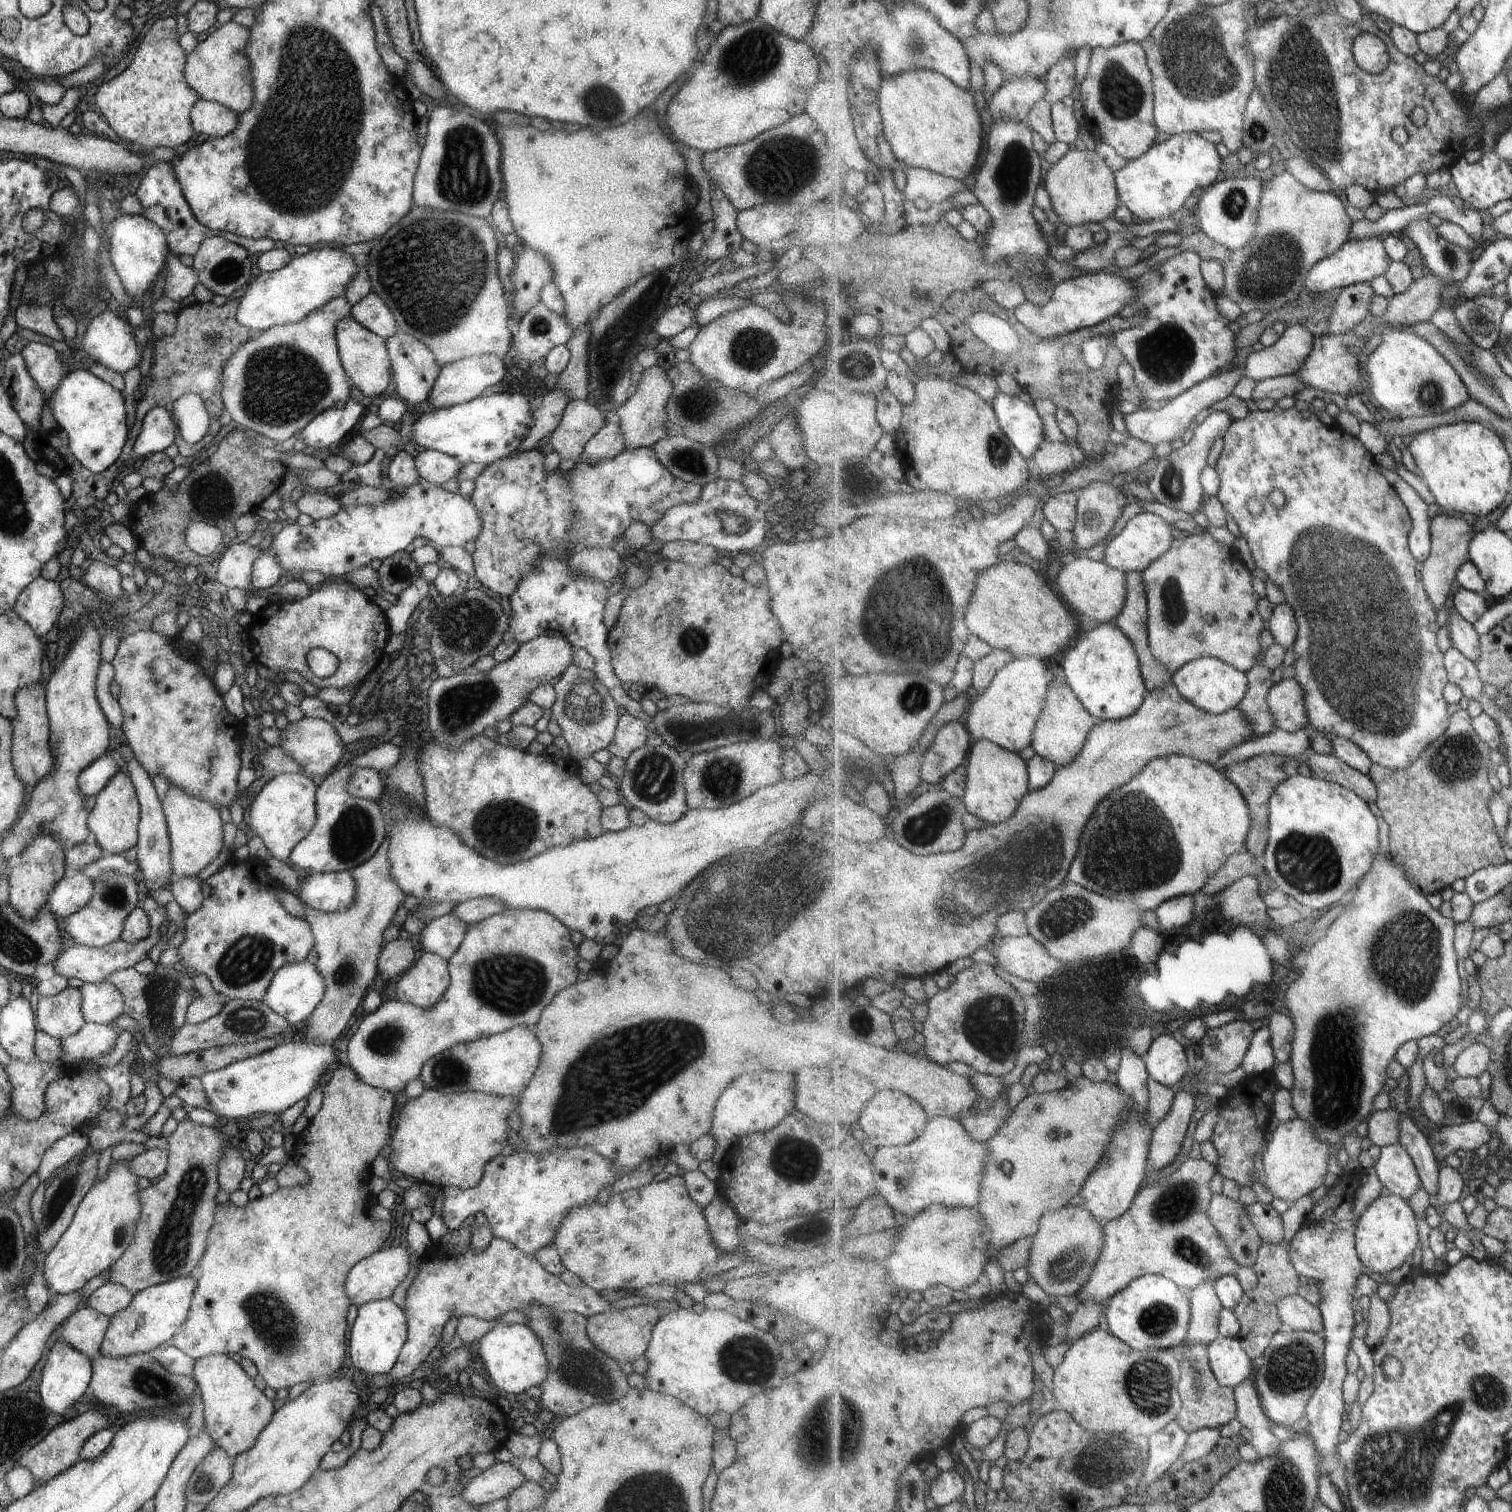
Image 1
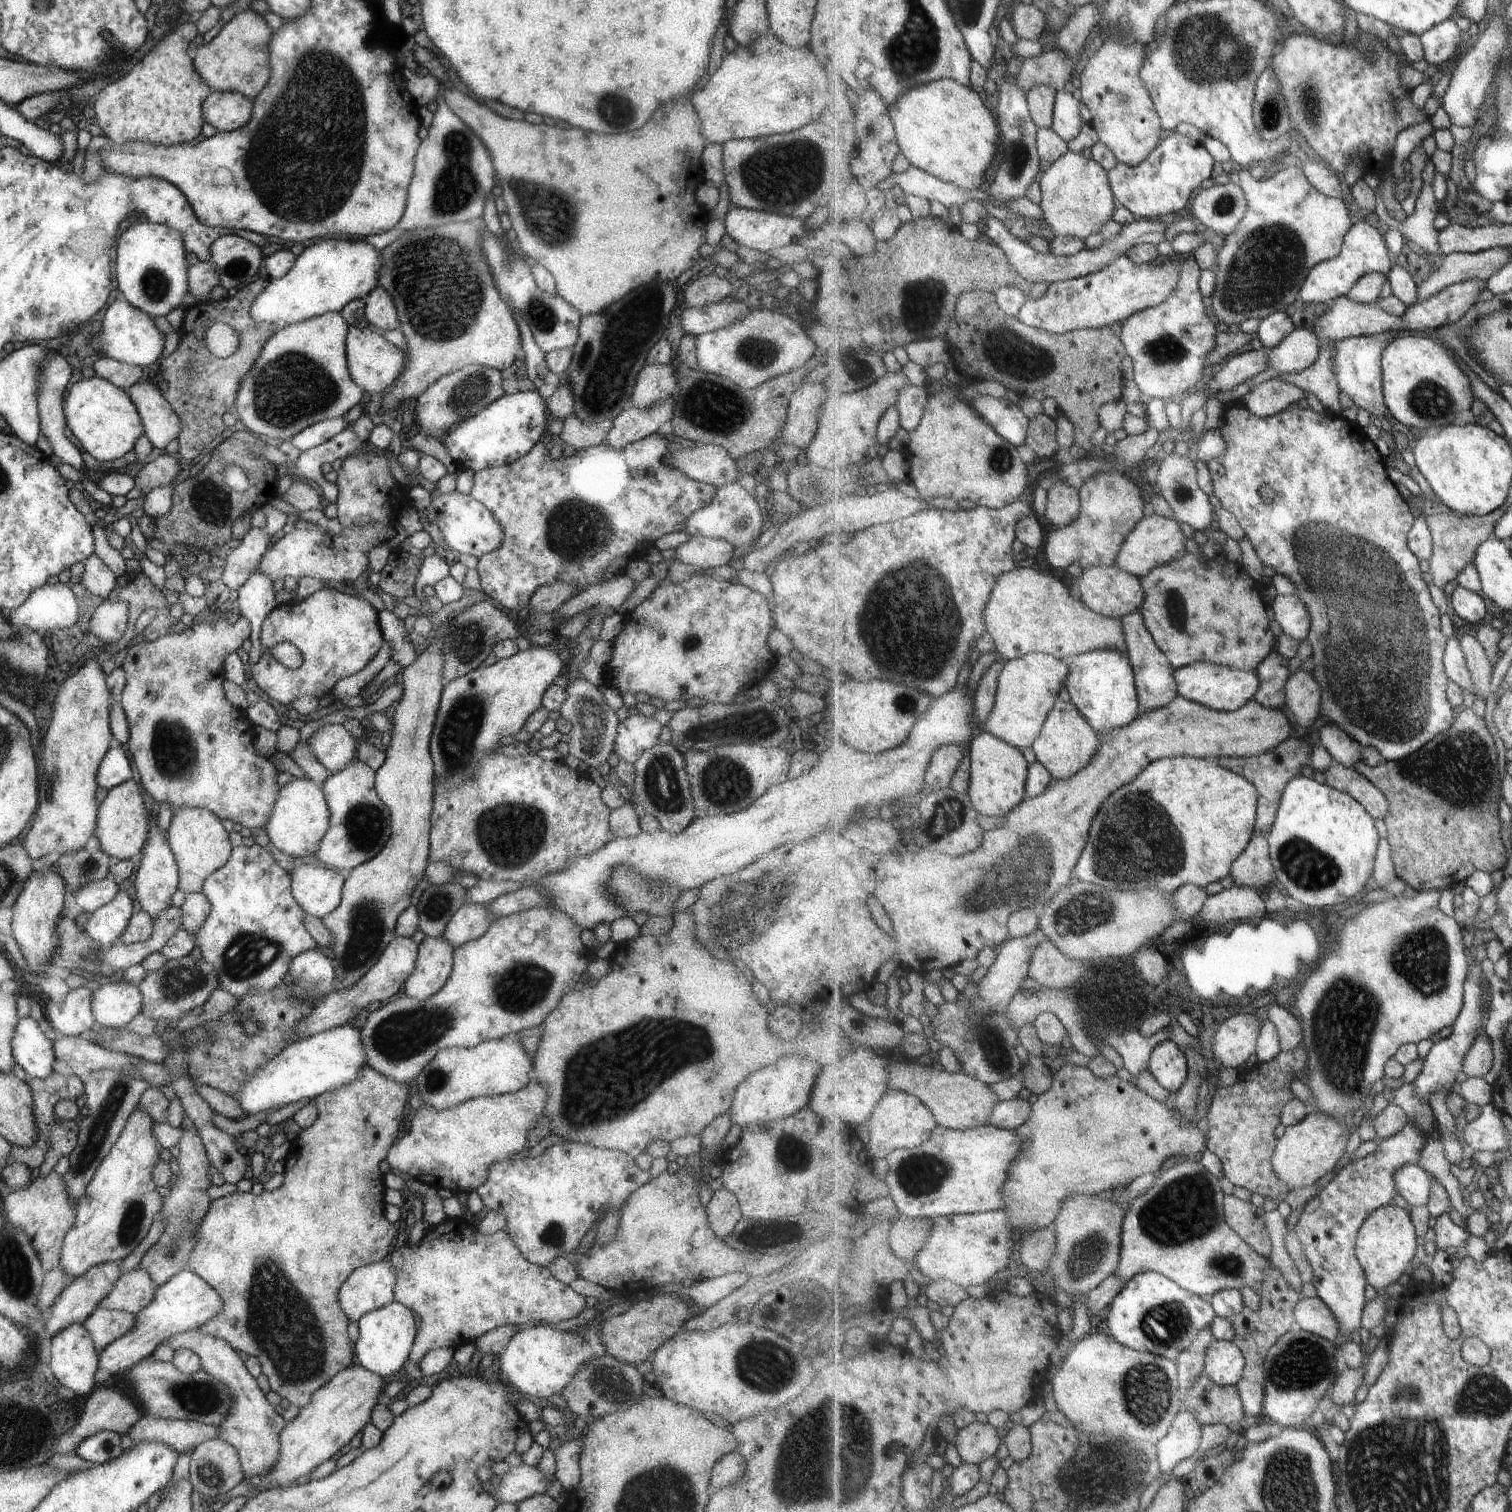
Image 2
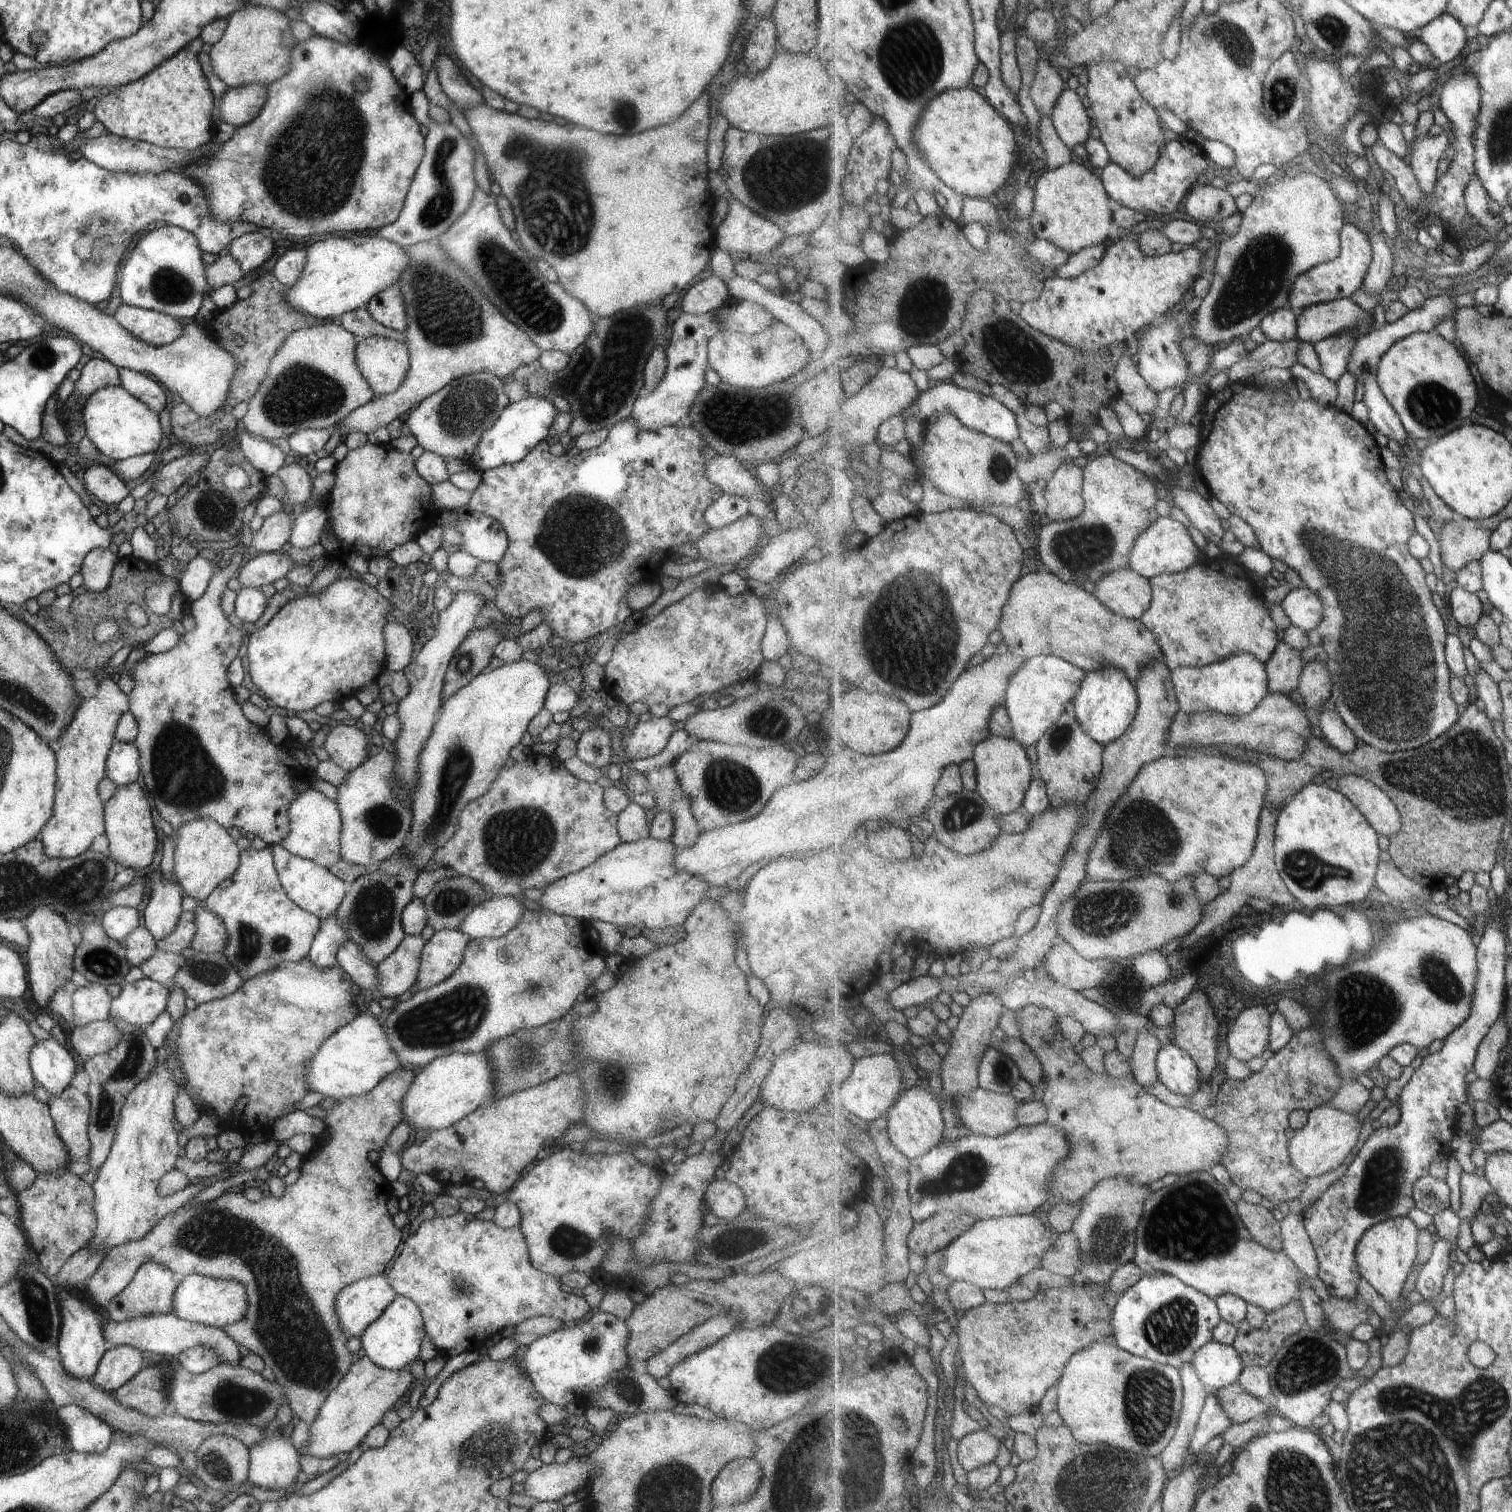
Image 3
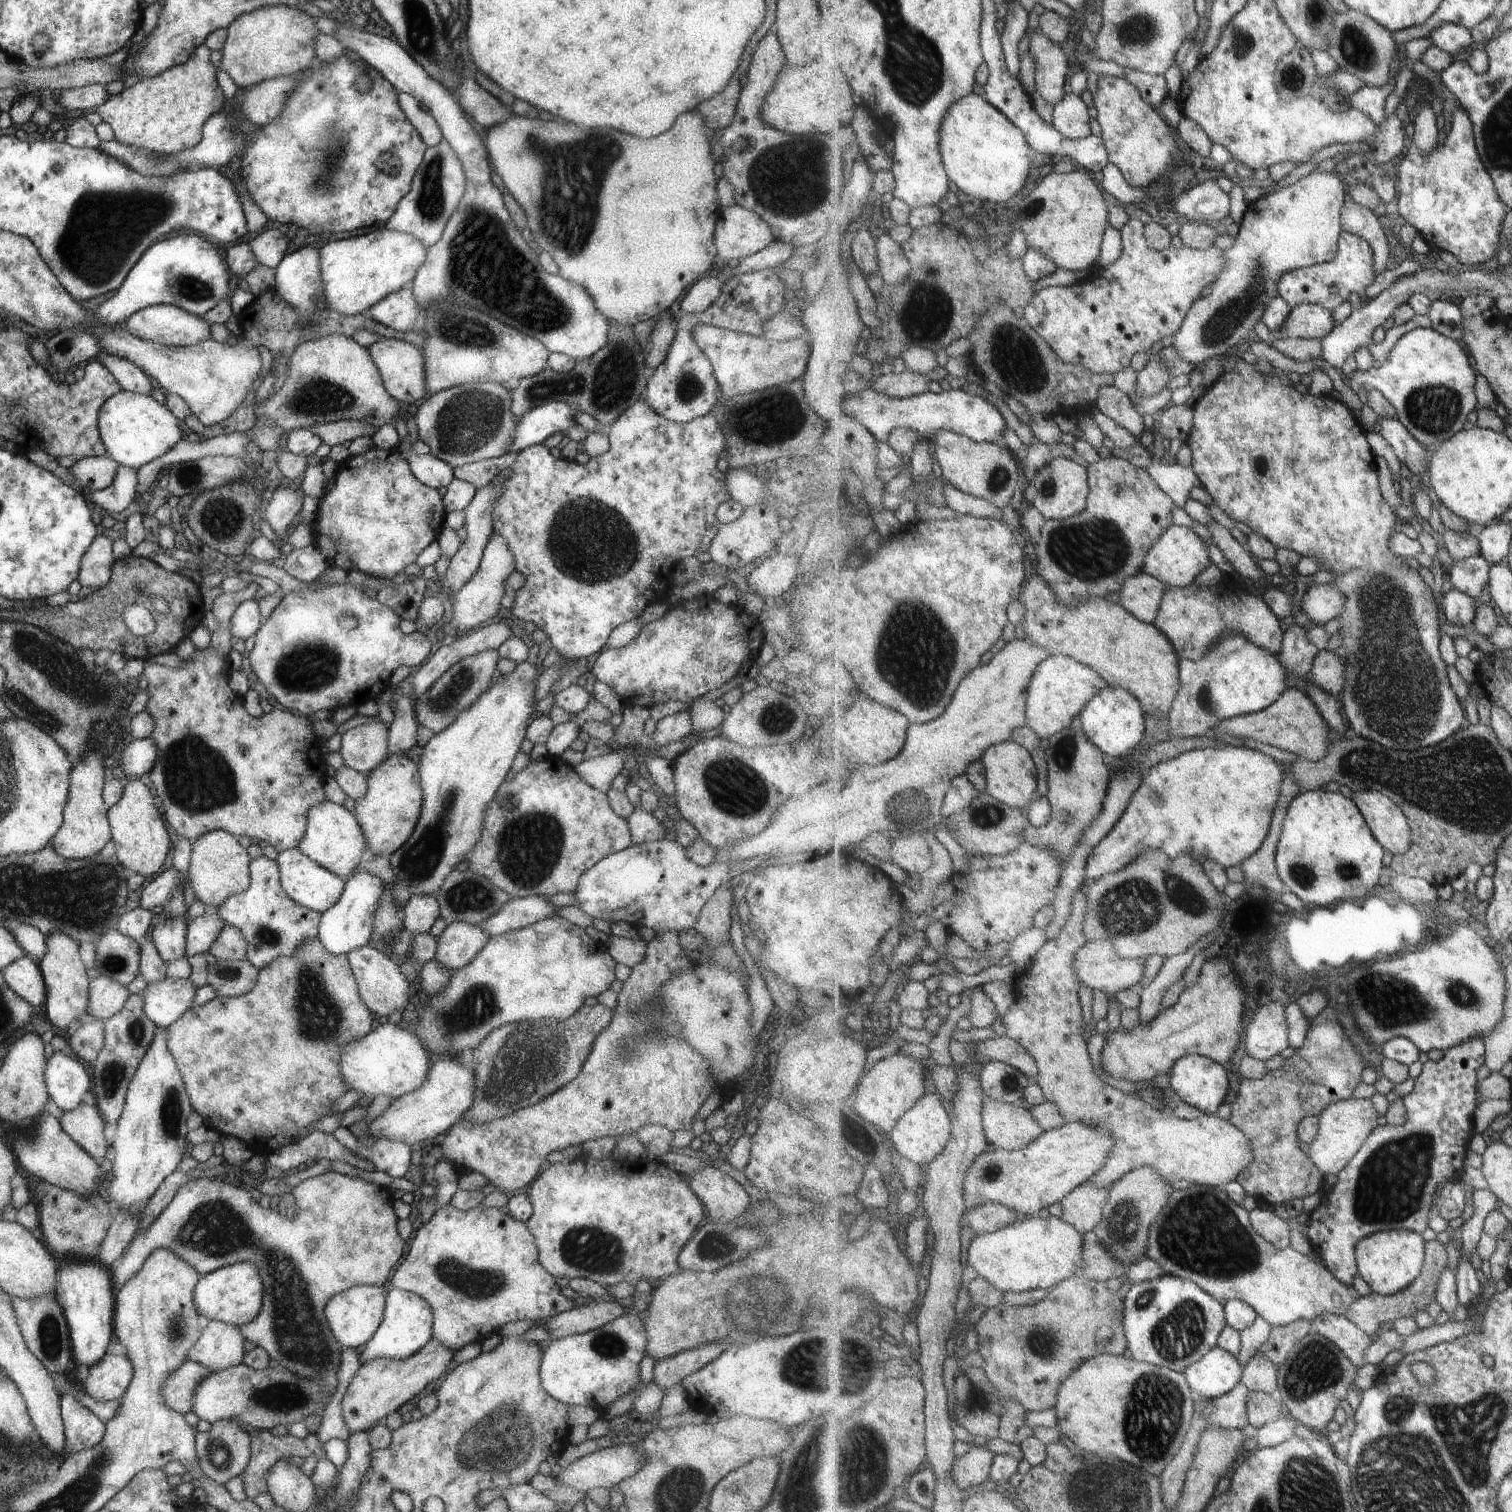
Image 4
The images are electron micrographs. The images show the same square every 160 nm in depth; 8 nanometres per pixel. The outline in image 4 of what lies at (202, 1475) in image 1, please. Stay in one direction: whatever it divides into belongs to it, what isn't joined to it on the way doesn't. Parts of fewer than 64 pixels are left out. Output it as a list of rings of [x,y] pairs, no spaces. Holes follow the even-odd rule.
[[[231,1419],[216,1420],[209,1430],[197,1432],[194,1438],[196,1457],[201,1474],[216,1483],[223,1484],[242,1472],[250,1460],[250,1436]]]

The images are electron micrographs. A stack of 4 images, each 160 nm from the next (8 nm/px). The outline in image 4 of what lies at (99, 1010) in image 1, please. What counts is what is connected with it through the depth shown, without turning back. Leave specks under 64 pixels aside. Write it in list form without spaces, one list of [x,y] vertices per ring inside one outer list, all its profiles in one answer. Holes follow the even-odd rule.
[[[172,979],[149,983],[139,992],[143,1014],[157,1027],[166,1027],[189,1007],[198,988],[189,979]]]

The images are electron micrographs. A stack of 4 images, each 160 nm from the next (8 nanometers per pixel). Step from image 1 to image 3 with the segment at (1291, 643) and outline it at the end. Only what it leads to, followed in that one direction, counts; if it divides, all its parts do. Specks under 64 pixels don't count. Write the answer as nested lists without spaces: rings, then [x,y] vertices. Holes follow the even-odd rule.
[[[1308,586],[1293,588],[1282,602],[1290,621],[1306,633],[1317,629],[1324,617],[1324,602]]]

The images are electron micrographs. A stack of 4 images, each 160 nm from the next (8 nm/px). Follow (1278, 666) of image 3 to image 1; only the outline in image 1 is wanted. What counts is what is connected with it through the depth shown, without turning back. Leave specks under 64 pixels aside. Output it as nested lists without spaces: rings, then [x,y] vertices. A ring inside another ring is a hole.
[[[1255,665],[1247,674],[1249,690],[1238,706],[1254,728],[1254,737],[1268,735],[1276,729],[1276,718],[1268,703],[1269,691],[1276,683],[1267,665]]]

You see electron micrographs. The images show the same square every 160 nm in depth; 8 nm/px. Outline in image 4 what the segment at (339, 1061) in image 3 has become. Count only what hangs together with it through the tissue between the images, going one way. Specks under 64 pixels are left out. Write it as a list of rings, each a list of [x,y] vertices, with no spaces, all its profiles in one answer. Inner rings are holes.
[[[386,1023],[378,1025],[360,1039],[342,1047],[338,1069],[346,1090],[355,1090],[366,1096],[385,1095],[392,1099],[416,1089],[433,1064],[435,1058],[428,1054],[416,1034],[409,1029]]]

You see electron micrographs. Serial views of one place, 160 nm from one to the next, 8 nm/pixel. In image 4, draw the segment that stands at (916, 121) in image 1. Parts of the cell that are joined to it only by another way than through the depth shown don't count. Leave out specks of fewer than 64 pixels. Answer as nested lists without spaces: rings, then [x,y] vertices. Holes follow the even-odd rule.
[[[970,94],[953,105],[945,115],[940,135],[940,153],[954,188],[981,201],[1003,204],[1013,197],[1016,198],[1017,194],[1023,190],[1023,186],[1027,184],[1027,178],[1031,174],[1031,152],[1035,154],[1035,151],[1031,150],[1025,133],[1013,124],[1008,115],[997,110],[997,107],[994,107],[987,99],[977,94]]]

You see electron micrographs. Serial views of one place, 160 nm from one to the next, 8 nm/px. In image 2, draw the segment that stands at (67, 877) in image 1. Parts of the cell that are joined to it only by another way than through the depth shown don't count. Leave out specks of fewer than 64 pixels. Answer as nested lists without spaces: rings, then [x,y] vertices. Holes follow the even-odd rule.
[[[110,874],[101,880],[87,883],[78,888],[73,894],[75,904],[80,906],[83,912],[93,912],[100,906],[108,903],[117,893],[117,885]]]

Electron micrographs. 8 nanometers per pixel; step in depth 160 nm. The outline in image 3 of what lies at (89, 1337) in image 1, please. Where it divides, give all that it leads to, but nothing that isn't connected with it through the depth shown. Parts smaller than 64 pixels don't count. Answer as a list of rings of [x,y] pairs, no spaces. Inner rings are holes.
[[[173,1313],[166,1315],[145,1315],[138,1319],[129,1319],[116,1323],[105,1318],[102,1326],[102,1335],[109,1344],[127,1345],[137,1350],[149,1350],[155,1355],[164,1356],[165,1360],[172,1361],[183,1349],[197,1346],[207,1345],[212,1348],[220,1358],[221,1363],[229,1363],[237,1365],[240,1356],[235,1344],[220,1328],[202,1325],[196,1322],[186,1321],[176,1317]],[[269,1421],[261,1428],[264,1438],[248,1448],[247,1480],[253,1486],[269,1490],[293,1486],[300,1471],[299,1454],[289,1437],[278,1433],[278,1422]]]

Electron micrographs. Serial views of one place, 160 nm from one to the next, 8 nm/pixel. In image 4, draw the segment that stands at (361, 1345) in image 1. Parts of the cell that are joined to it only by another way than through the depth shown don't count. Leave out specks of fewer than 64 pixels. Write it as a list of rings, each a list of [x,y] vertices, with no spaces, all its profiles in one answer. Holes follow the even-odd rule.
[[[392,1288],[386,1291],[384,1313],[373,1336],[358,1351],[360,1366],[376,1358],[404,1359],[417,1352],[432,1337],[431,1307],[418,1294]]]

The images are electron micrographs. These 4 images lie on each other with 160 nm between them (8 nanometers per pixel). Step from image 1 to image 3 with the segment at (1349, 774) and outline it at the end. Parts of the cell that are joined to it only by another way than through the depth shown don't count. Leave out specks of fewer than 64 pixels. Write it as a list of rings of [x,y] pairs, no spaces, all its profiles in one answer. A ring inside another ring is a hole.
[[[1357,775],[1339,777],[1339,791],[1350,798],[1376,831],[1388,838],[1402,831],[1402,816],[1389,795],[1370,780]]]

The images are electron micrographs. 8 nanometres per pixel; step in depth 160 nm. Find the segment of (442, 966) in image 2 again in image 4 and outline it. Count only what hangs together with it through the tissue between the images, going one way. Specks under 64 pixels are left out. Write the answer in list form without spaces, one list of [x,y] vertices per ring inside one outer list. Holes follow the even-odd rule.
[[[451,921],[435,937],[436,951],[433,960],[455,971],[466,965],[482,949],[489,937],[479,925]]]

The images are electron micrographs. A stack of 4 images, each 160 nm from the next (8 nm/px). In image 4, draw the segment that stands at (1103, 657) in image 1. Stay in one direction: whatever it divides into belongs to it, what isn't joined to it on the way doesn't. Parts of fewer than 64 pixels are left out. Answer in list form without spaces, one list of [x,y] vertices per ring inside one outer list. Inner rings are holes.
[[[1106,687],[1090,700],[1079,716],[1082,730],[1107,757],[1121,758],[1133,753],[1146,737],[1146,714],[1140,700],[1123,687]]]

